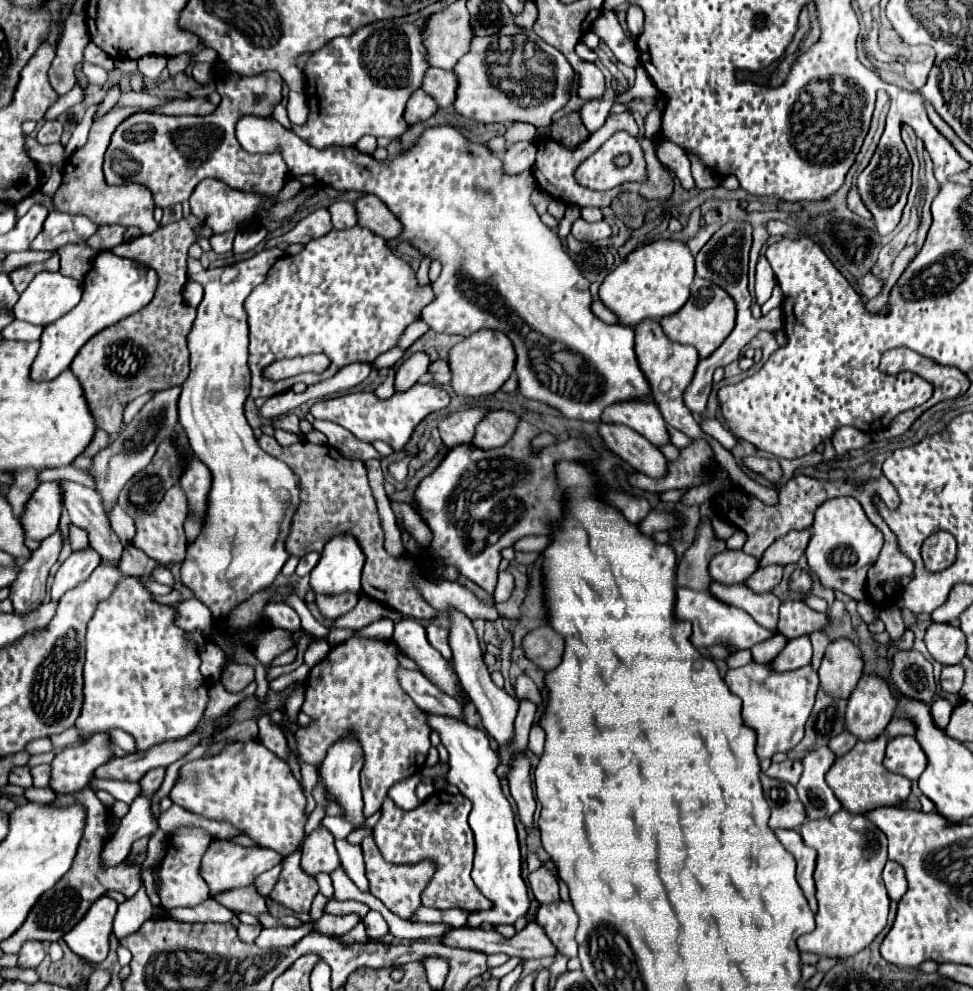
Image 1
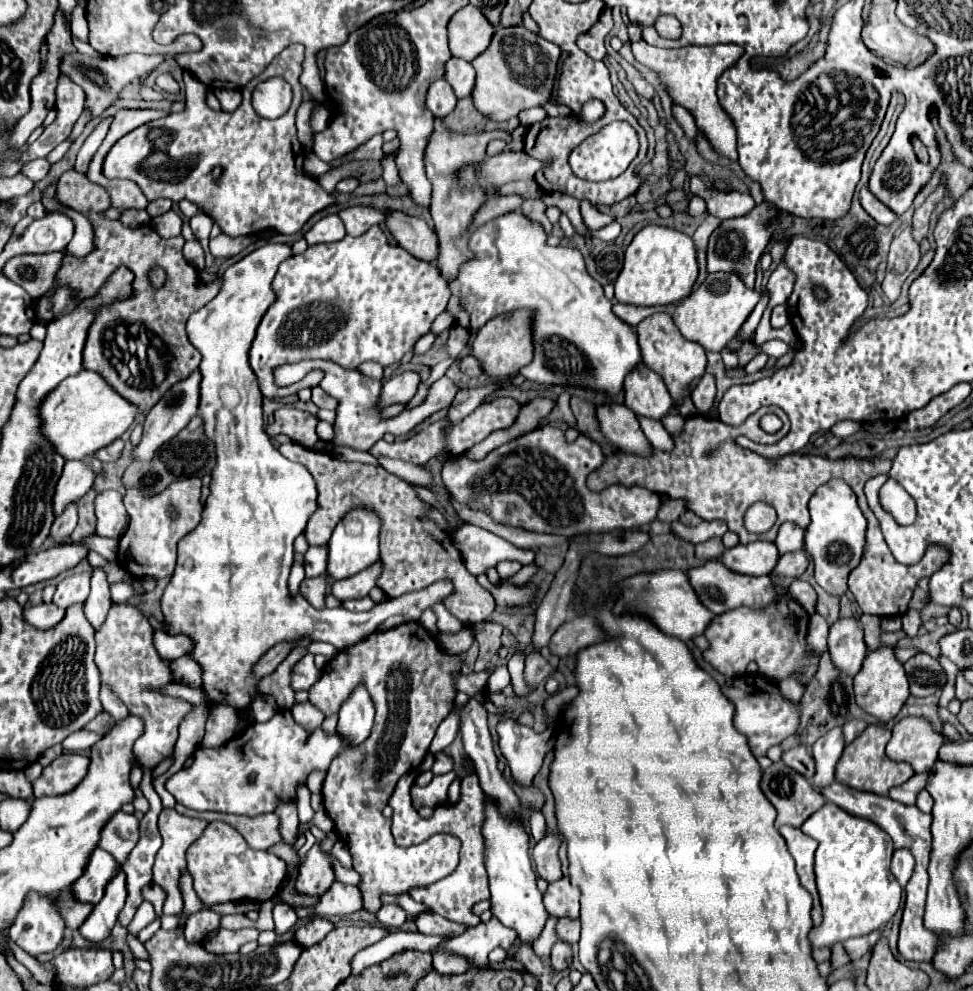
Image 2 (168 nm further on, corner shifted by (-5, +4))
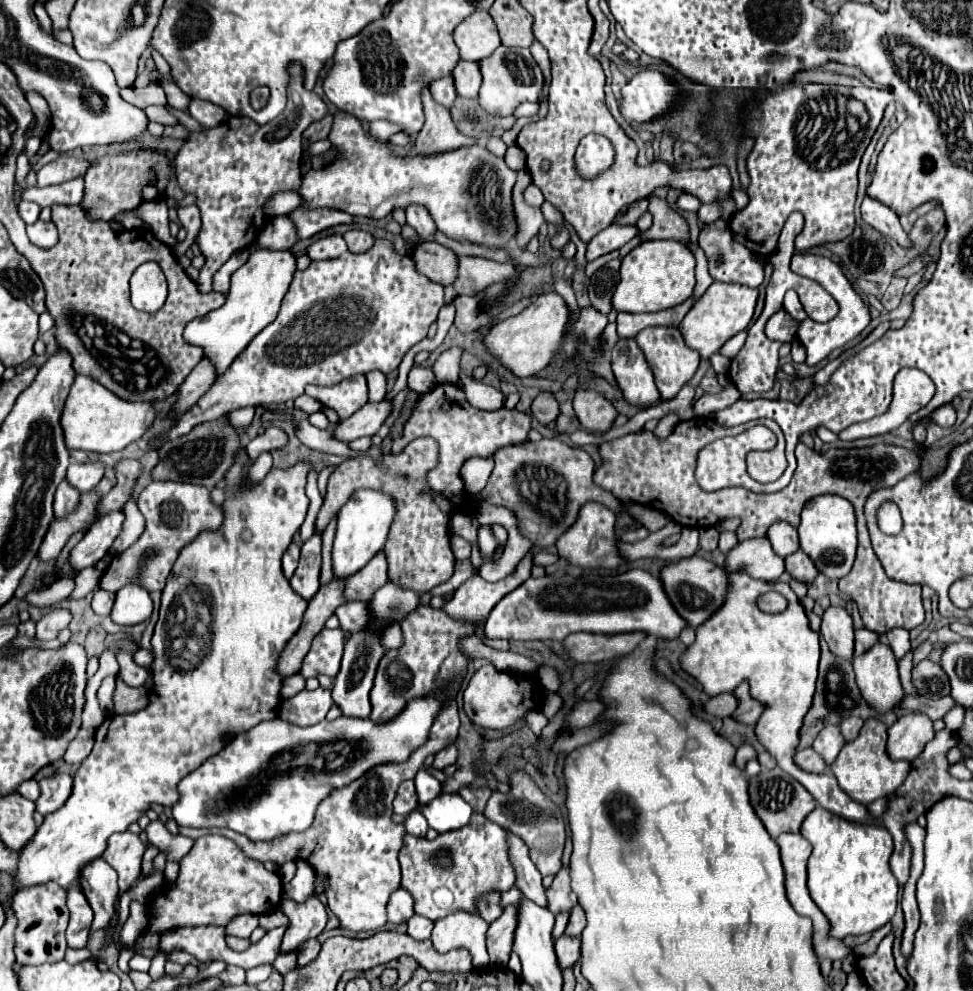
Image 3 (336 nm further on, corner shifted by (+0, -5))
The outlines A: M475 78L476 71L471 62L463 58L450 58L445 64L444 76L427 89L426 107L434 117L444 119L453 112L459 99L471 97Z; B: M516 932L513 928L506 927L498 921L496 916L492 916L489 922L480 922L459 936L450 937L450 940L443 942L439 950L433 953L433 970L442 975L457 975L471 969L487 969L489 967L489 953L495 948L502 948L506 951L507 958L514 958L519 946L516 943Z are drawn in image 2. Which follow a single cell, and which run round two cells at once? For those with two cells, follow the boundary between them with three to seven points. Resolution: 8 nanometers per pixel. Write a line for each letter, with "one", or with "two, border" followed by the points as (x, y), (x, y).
A: two, border (444, 77), (452, 88), (458, 99)
B: two, border (439, 950), (444, 949), (453, 954), (461, 955), (470, 967)

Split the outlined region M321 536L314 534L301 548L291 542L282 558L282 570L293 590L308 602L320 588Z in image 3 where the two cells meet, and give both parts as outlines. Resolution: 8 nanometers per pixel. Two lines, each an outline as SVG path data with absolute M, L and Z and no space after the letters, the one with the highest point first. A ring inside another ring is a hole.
M314 534L300 548L298 567L290 577L293 590L308 602L320 588L320 570L322 564L321 536Z
M291 542L285 554L282 558L282 570L285 578L290 580L290 577L294 574L295 569L298 567L298 561L300 559L300 547L295 543Z

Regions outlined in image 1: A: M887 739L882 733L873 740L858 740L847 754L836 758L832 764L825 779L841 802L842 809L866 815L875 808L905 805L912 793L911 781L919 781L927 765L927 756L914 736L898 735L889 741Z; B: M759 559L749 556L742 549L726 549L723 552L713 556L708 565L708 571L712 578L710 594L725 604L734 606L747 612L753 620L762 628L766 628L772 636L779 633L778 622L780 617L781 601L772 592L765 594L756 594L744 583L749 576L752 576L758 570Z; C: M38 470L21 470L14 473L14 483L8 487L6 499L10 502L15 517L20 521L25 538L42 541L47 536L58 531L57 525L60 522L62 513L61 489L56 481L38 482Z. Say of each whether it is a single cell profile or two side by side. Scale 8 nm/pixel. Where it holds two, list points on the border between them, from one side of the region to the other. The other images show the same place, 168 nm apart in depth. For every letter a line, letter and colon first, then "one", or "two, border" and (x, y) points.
A: two, border (888, 741), (885, 746), (882, 764), (890, 771), (904, 775), (910, 781)
B: two, border (712, 581), (725, 584), (743, 583)
C: two, border (40, 483), (28, 497), (18, 518)

